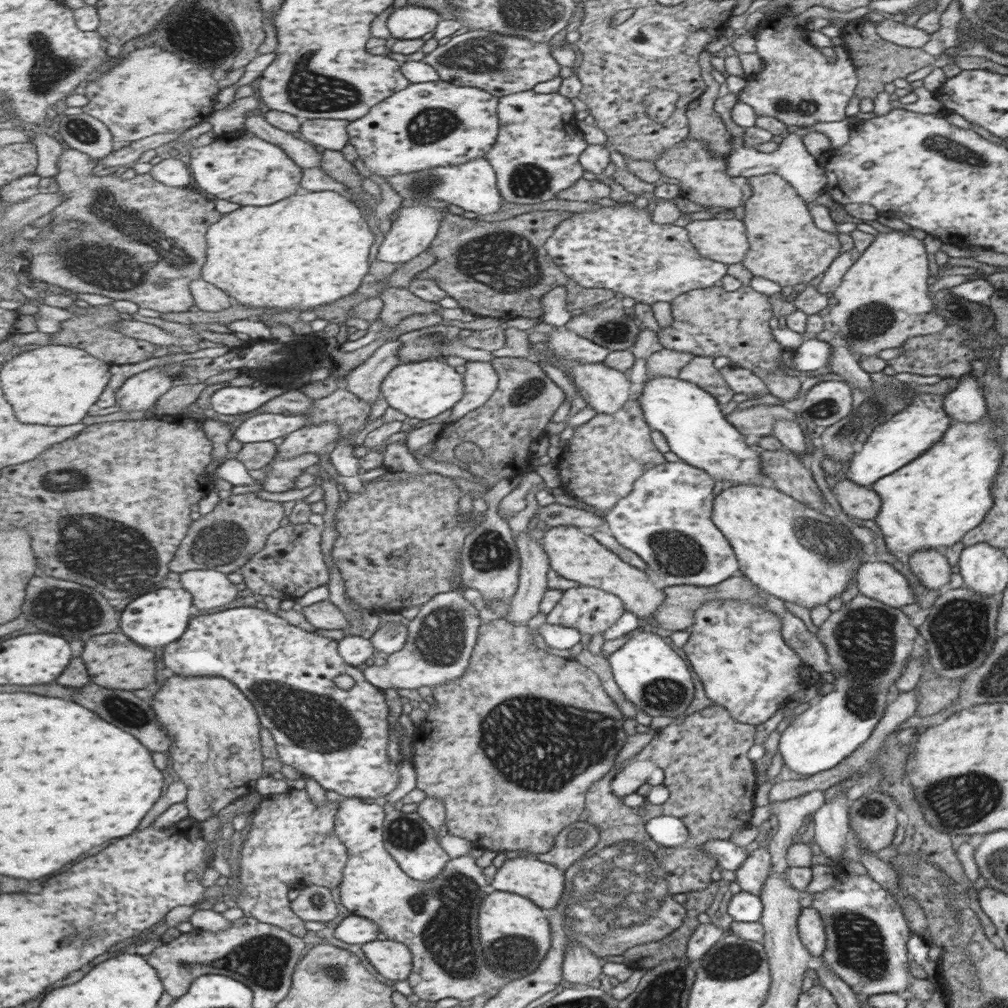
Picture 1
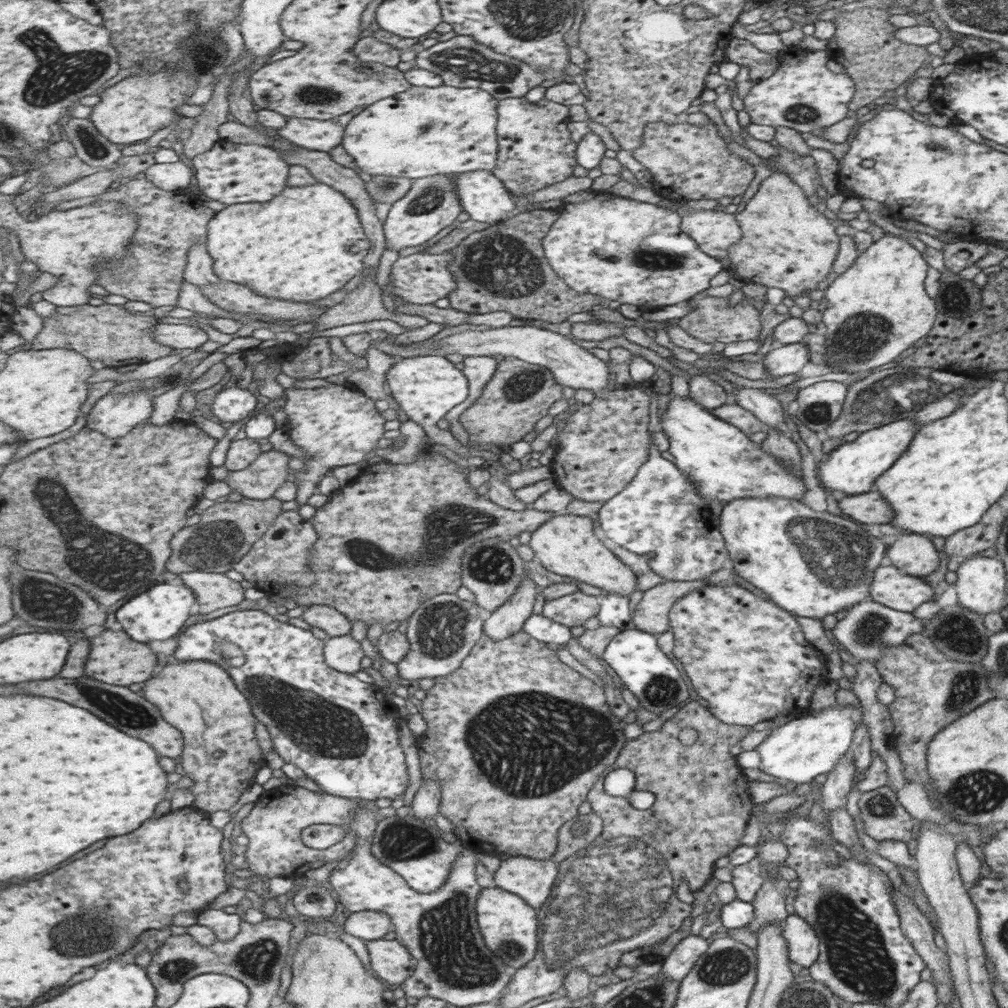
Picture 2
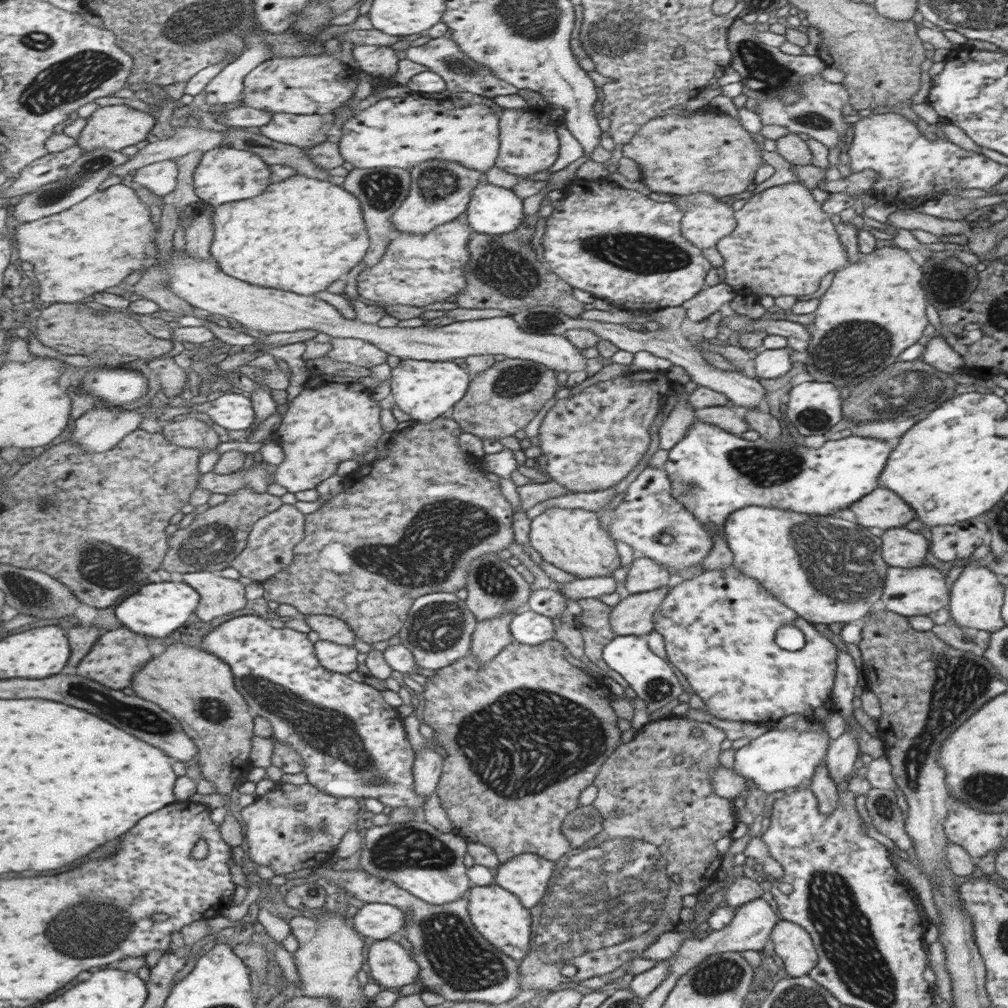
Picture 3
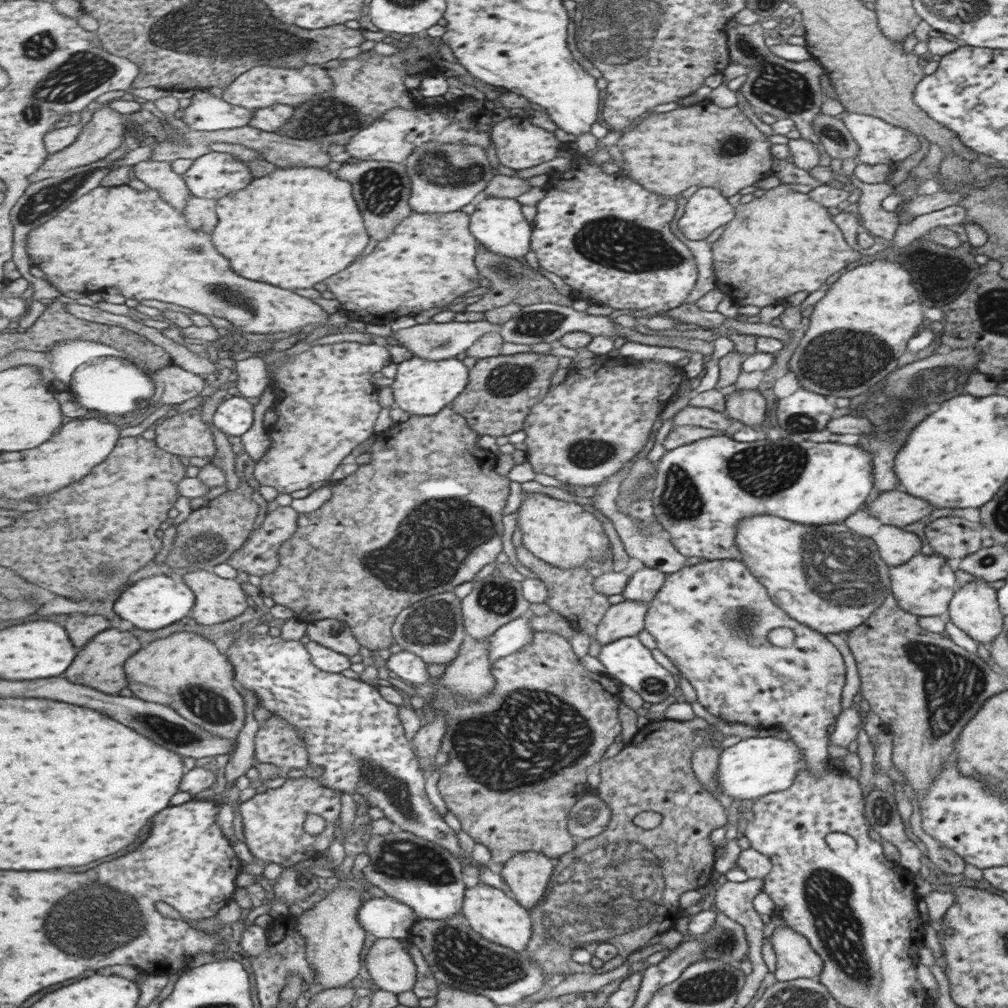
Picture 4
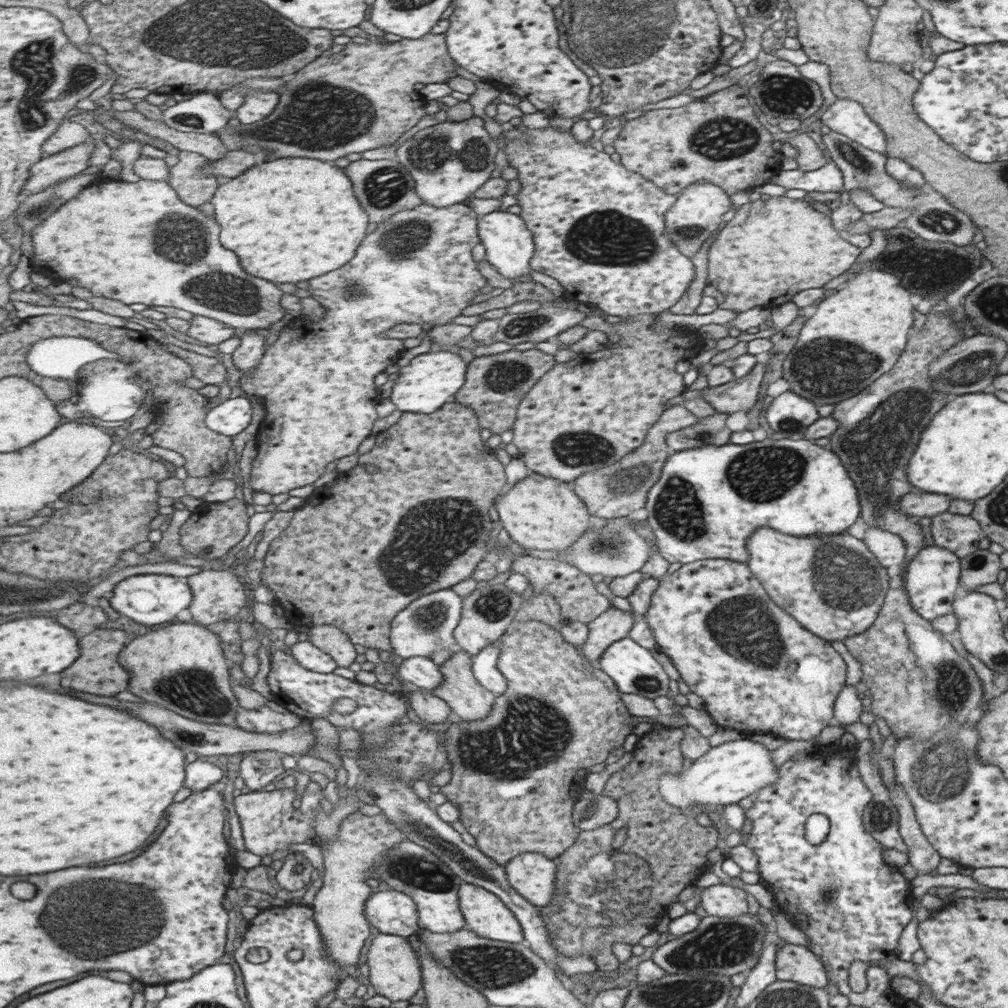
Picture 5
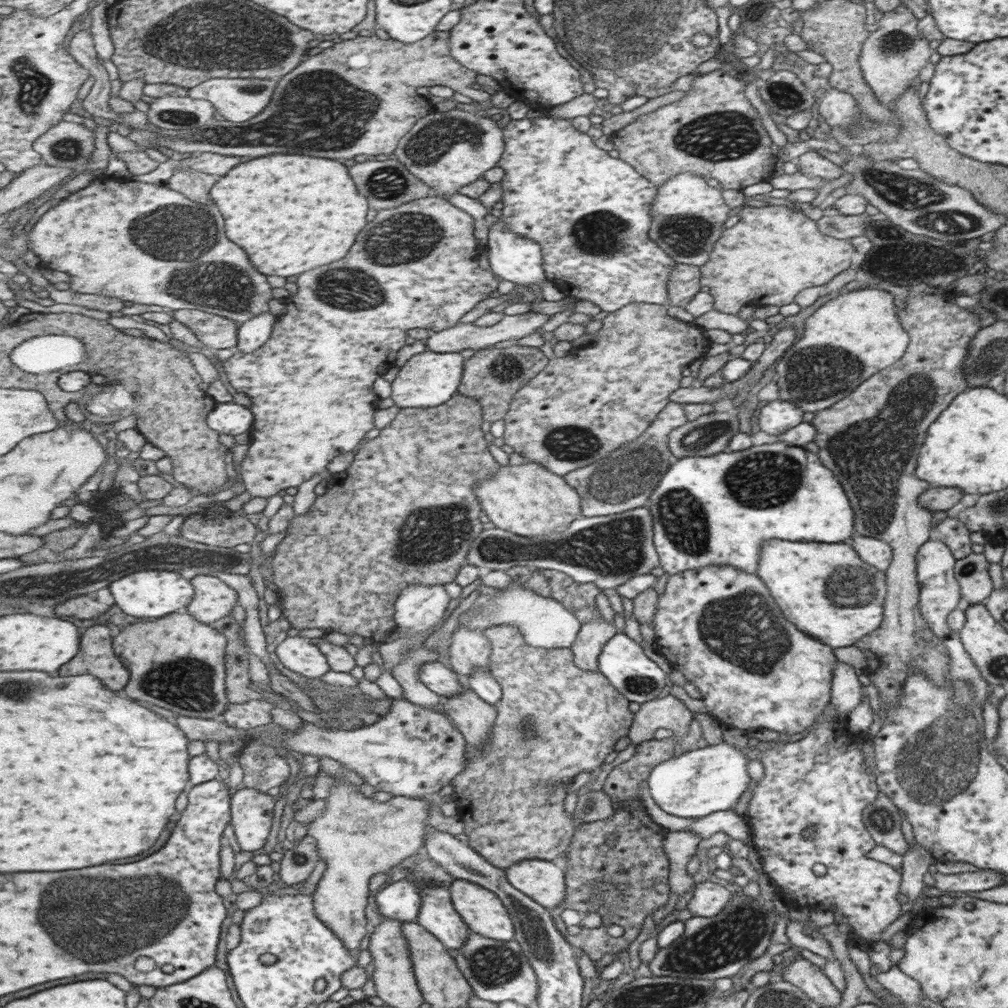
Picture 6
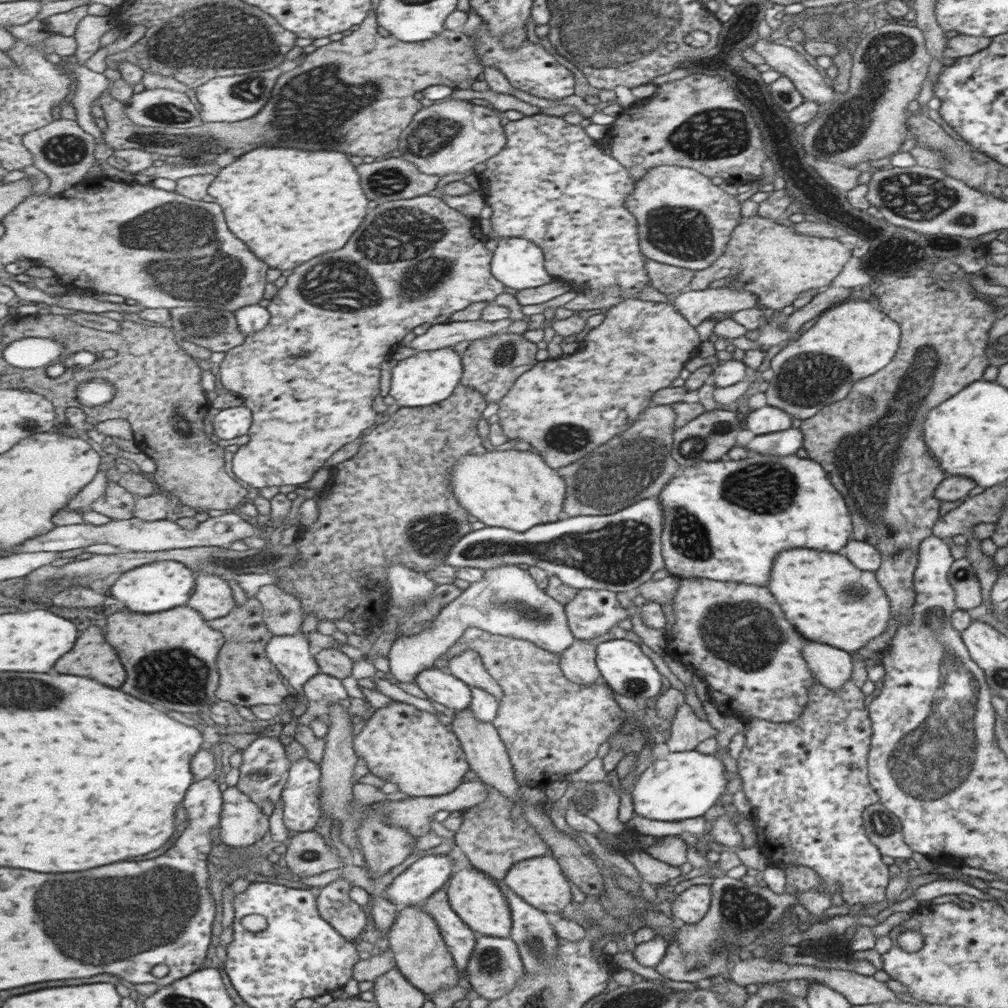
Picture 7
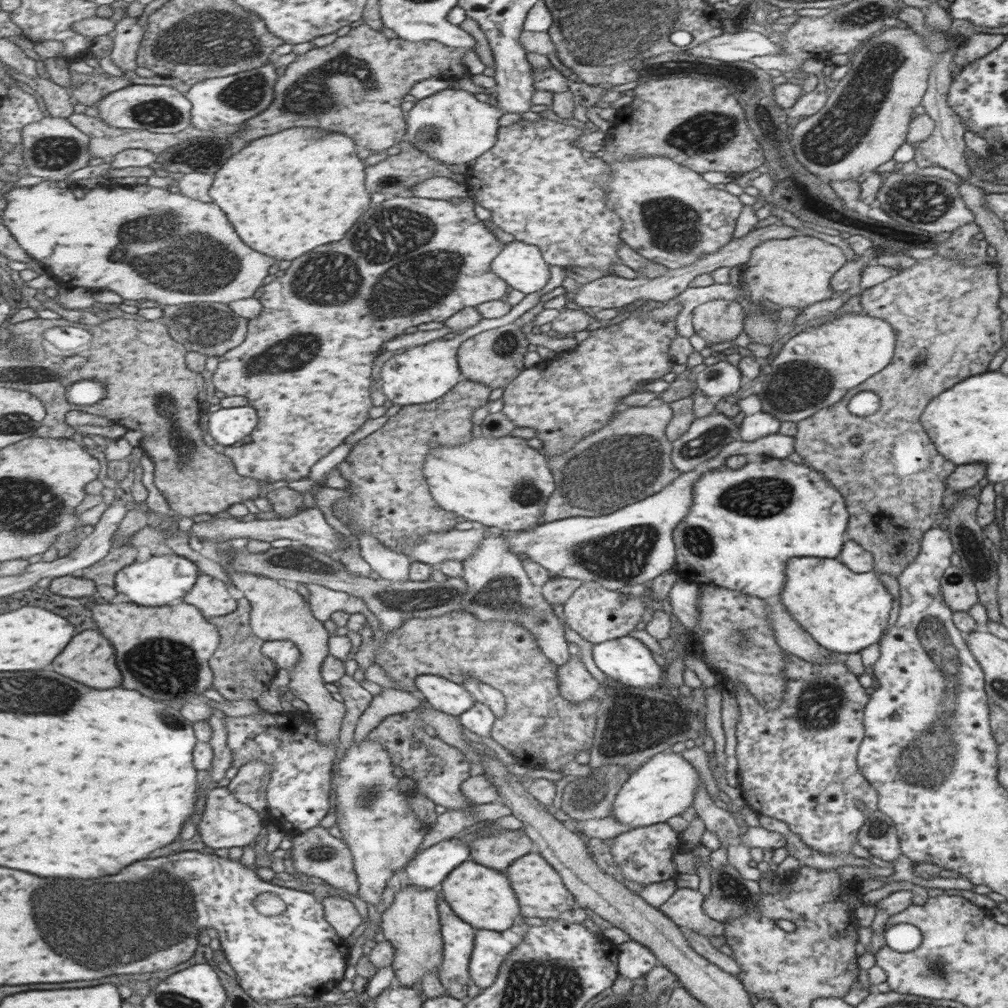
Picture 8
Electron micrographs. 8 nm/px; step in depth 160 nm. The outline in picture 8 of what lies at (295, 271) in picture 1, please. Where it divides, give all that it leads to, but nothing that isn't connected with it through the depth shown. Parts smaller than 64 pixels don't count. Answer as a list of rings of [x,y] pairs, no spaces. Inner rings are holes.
[[[293,128],[279,134],[258,138],[243,146],[241,152],[220,168],[214,177],[210,195],[214,198],[237,226],[253,250],[268,254],[278,261],[292,262],[303,254],[315,250],[317,246],[343,240],[345,234],[359,222],[359,218],[371,206],[371,193],[365,184],[368,168],[364,160],[357,156],[359,146],[354,138],[343,134],[327,134],[321,130]]]

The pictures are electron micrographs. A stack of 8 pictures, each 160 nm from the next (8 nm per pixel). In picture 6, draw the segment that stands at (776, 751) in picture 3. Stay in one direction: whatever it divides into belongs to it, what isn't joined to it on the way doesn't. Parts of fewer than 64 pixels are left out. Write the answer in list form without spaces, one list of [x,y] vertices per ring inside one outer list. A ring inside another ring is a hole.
[[[722,741],[703,748],[681,752],[660,762],[648,776],[647,788],[659,808],[679,818],[701,818],[711,812],[727,810],[749,784],[745,772],[747,757],[740,748]]]

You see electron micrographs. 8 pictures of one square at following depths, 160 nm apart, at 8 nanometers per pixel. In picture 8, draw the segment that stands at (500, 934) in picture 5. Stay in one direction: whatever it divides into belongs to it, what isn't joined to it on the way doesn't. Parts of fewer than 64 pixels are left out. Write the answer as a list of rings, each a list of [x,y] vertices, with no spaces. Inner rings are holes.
[[[472,860],[465,861],[449,874],[441,888],[443,898],[465,922],[474,930],[493,930],[501,933],[513,924],[513,918],[520,912],[513,892],[511,882],[504,871],[495,871],[491,867],[481,866]]]

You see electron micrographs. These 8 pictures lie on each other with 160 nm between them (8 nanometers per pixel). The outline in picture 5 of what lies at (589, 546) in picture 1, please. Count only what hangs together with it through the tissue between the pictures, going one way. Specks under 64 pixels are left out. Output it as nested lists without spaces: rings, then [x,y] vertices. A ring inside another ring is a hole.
[[[530,472],[527,477],[509,486],[494,502],[494,520],[501,522],[509,540],[526,550],[567,550],[585,533],[589,514],[585,504],[571,490],[570,483]]]

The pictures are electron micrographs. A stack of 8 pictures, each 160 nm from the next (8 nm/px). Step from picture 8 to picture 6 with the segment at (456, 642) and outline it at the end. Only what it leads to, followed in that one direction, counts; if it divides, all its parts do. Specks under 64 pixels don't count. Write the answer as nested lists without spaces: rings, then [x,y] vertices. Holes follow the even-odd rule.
[[[508,624],[487,627],[482,634],[492,645],[487,667],[493,679],[499,683],[501,696],[494,704],[497,716],[484,744],[484,751],[468,746],[469,761],[451,784],[460,799],[459,813],[467,820],[467,843],[478,855],[501,870],[508,869],[517,861],[557,860],[573,834],[571,817],[563,810],[563,786],[571,783],[575,774],[590,773],[602,764],[603,758],[613,750],[615,741],[626,736],[634,716],[628,709],[628,699],[617,692],[603,674],[577,668],[570,648],[531,646],[524,641],[517,627]]]

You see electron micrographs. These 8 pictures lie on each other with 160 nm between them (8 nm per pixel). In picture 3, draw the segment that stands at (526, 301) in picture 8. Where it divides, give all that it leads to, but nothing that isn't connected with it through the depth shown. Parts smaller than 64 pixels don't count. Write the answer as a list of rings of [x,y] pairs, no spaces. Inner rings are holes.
[[[402,359],[391,370],[391,399],[396,407],[407,414],[414,424],[431,423],[450,414],[454,407],[464,401],[472,385],[472,375],[453,361],[431,362],[428,360]]]

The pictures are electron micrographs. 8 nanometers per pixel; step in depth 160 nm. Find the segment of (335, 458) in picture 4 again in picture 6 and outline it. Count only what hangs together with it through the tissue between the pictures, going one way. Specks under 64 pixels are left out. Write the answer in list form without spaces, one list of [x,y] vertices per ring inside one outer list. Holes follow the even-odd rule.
[[[431,194],[427,199],[418,199],[411,203],[402,204],[397,208],[379,210],[376,216],[377,218],[373,222],[369,222],[369,226],[359,234],[357,248],[353,246],[353,250],[349,252],[349,258],[342,258],[343,262],[340,261],[331,266],[327,265],[323,270],[315,268],[311,272],[305,272],[303,276],[298,276],[296,294],[284,296],[287,312],[278,317],[271,338],[257,352],[242,354],[240,350],[235,349],[233,356],[223,362],[230,385],[236,391],[243,392],[251,400],[251,410],[254,414],[255,423],[251,431],[252,441],[249,444],[249,450],[247,450],[247,454],[240,464],[240,473],[245,489],[253,497],[271,498],[281,490],[301,486],[304,482],[315,477],[316,474],[323,474],[327,464],[333,458],[337,458],[345,452],[357,452],[361,444],[364,443],[365,434],[376,428],[375,416],[380,409],[381,398],[373,391],[373,384],[379,376],[392,367],[393,358],[397,358],[397,352],[403,346],[407,346],[407,330],[425,328],[432,333],[451,328],[467,312],[473,310],[473,306],[477,302],[487,298],[489,292],[493,292],[497,288],[495,276],[491,272],[485,272],[483,268],[479,268],[479,262],[477,262],[477,250],[475,250],[477,243],[473,238],[473,222],[475,222],[473,215],[456,207],[449,200]]]

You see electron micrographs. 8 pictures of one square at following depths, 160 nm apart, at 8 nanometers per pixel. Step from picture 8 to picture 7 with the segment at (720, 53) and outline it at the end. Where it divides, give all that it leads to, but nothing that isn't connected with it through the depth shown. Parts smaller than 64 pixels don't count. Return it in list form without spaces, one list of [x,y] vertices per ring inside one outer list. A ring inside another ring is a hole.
[[[767,39],[755,40],[753,46],[750,46],[754,52],[757,52],[765,60],[766,65],[773,68],[781,75],[792,81],[793,86],[802,94],[804,100],[812,100],[819,105],[831,102],[837,94],[830,85],[830,82],[817,72],[817,68],[811,66],[803,56],[797,54],[791,47],[785,47],[782,42],[767,42]]]

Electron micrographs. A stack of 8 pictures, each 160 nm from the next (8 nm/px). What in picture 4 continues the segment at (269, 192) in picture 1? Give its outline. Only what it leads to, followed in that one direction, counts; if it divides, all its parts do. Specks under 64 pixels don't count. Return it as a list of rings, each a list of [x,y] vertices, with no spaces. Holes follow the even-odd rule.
[[[209,151],[194,156],[194,162],[182,175],[192,194],[215,201],[245,190],[256,174],[233,154]]]

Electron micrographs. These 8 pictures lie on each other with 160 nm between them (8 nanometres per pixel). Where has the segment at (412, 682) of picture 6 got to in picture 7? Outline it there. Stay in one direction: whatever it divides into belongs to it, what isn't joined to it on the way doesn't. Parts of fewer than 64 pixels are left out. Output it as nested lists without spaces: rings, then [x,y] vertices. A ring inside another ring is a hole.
[[[503,564],[492,569],[484,570],[481,580],[472,582],[461,595],[446,605],[432,621],[429,628],[416,635],[400,636],[392,644],[387,653],[390,662],[390,672],[399,682],[416,682],[421,672],[430,669],[437,660],[444,658],[450,648],[455,646],[470,628],[477,628],[498,634],[519,638],[533,643],[535,646],[553,654],[561,654],[575,640],[568,627],[567,615],[562,604],[553,600],[547,593],[535,585],[533,578],[526,570],[519,569],[515,564]]]

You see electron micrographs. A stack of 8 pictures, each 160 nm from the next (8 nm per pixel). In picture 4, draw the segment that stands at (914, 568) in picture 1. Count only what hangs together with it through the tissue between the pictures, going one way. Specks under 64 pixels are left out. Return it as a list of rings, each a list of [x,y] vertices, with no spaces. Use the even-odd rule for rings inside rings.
[[[881,525],[871,540],[877,543],[881,558],[896,567],[918,554],[920,542],[915,534],[904,532],[894,525]]]

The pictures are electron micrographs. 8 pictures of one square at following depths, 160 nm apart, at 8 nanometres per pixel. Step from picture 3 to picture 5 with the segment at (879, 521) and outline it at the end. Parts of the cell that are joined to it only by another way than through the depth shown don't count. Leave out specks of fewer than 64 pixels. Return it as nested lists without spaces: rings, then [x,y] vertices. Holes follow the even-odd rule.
[[[923,491],[911,492],[901,498],[899,509],[904,514],[921,518],[932,517],[945,512],[949,506],[950,496],[944,494],[926,493]]]

